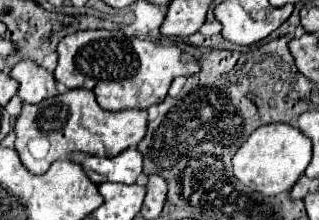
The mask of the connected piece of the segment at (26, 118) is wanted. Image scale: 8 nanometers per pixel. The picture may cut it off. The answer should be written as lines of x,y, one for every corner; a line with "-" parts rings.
70,89
62,95
56,95
52,99
44,99
36,105
22,105
22,113
16,121
16,151
22,159
22,163
32,171
32,173
46,173
46,169
50,167
52,161
56,159
66,159
70,151
86,151
92,155
100,155
100,157
114,157
122,151
126,151
128,147
136,147
148,129
148,119
146,119
146,111
144,109
126,109
126,111
104,111
98,107
94,93
90,93
88,89

